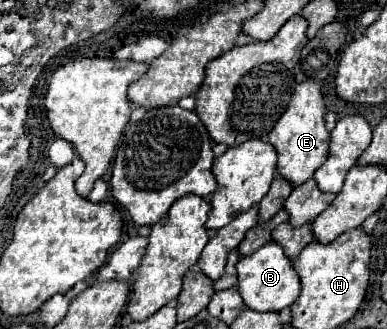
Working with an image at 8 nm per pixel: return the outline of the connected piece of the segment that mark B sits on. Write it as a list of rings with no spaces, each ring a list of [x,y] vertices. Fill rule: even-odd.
[[[274,243],[264,245],[250,257],[242,257],[236,263],[236,271],[238,271],[238,293],[244,305],[252,311],[260,313],[282,311],[298,299],[298,277],[294,277],[292,261]]]

